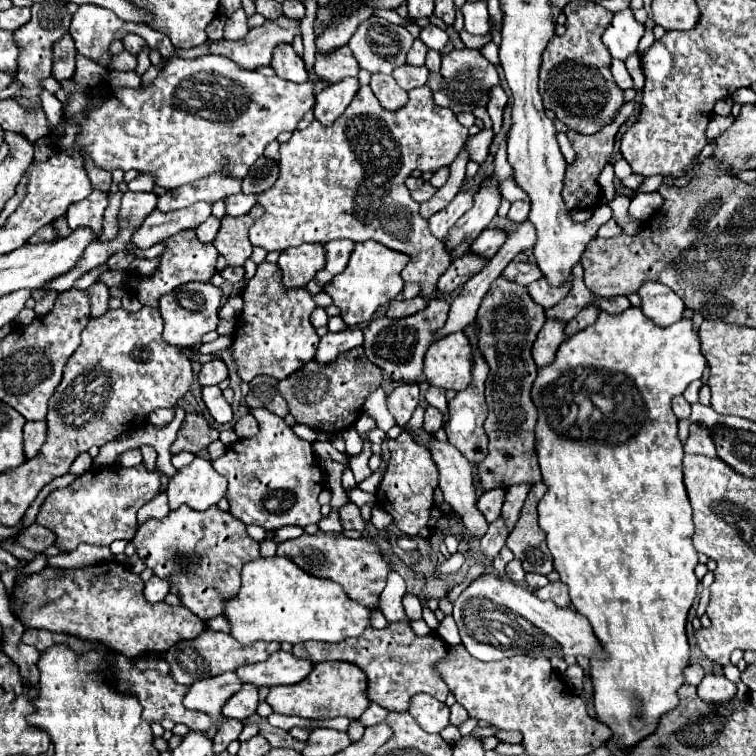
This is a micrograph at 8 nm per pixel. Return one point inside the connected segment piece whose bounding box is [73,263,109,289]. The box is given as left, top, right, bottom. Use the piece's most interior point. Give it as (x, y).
(88, 279)

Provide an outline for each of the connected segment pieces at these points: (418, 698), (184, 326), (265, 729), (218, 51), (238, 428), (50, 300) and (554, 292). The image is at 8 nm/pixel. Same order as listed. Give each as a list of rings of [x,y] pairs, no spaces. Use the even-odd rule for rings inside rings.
[[[419,693],[411,697],[409,713],[427,733],[439,733],[443,727],[449,725],[449,707],[445,703],[439,703],[431,695]]]
[[[185,283],[159,299],[159,311],[165,321],[163,339],[177,347],[189,347],[201,343],[201,337],[217,327],[217,313],[221,307],[221,289],[211,283]]]
[[[253,713],[253,717],[249,717],[247,721],[243,721],[243,725],[249,725],[249,723],[259,725],[259,735],[263,735],[269,741],[271,747],[289,747],[289,749],[295,749],[295,751],[301,751],[305,747],[305,743],[293,739],[287,731],[269,725],[269,721],[265,717],[257,715],[257,713]]]
[[[281,15],[275,21],[265,21],[265,25],[251,29],[247,37],[239,41],[227,41],[227,39],[207,41],[207,47],[213,55],[229,57],[241,69],[255,71],[259,67],[271,65],[273,49],[281,43],[293,41],[293,37],[299,33],[301,33],[299,21]]]
[[[249,413],[249,415],[241,417],[241,419],[237,419],[237,423],[235,423],[233,429],[235,429],[235,433],[237,433],[239,439],[255,437],[255,433],[259,433],[259,423],[257,423],[255,417]]]
[[[47,291],[47,295],[45,295],[43,299],[39,299],[37,305],[35,305],[35,313],[37,313],[37,317],[47,315],[47,313],[53,309],[53,303],[55,303],[57,297],[59,297],[59,293],[55,293],[55,291]]]
[[[573,275],[569,277],[567,283],[563,283],[563,287],[553,287],[545,279],[539,279],[539,281],[531,283],[527,289],[529,289],[529,293],[531,293],[531,297],[533,297],[535,303],[539,303],[545,309],[549,309],[555,303],[559,303],[563,297],[567,297],[569,291],[571,291],[571,287],[573,287]]]

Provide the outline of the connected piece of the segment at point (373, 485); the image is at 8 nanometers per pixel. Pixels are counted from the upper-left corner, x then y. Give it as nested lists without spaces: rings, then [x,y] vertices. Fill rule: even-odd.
[[[383,471],[369,475],[367,479],[363,479],[363,481],[359,483],[359,489],[361,489],[361,491],[367,491],[367,493],[375,493],[377,487],[379,487],[379,483],[381,483],[381,477],[383,477]]]

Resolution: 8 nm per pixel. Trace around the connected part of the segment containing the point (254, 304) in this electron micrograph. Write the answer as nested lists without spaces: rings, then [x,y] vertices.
[[[259,263],[255,277],[245,285],[241,297],[245,307],[233,333],[231,357],[235,359],[237,375],[243,381],[249,383],[257,375],[285,379],[315,357],[319,337],[309,321],[309,315],[317,305],[305,287],[285,291],[277,263]]]

